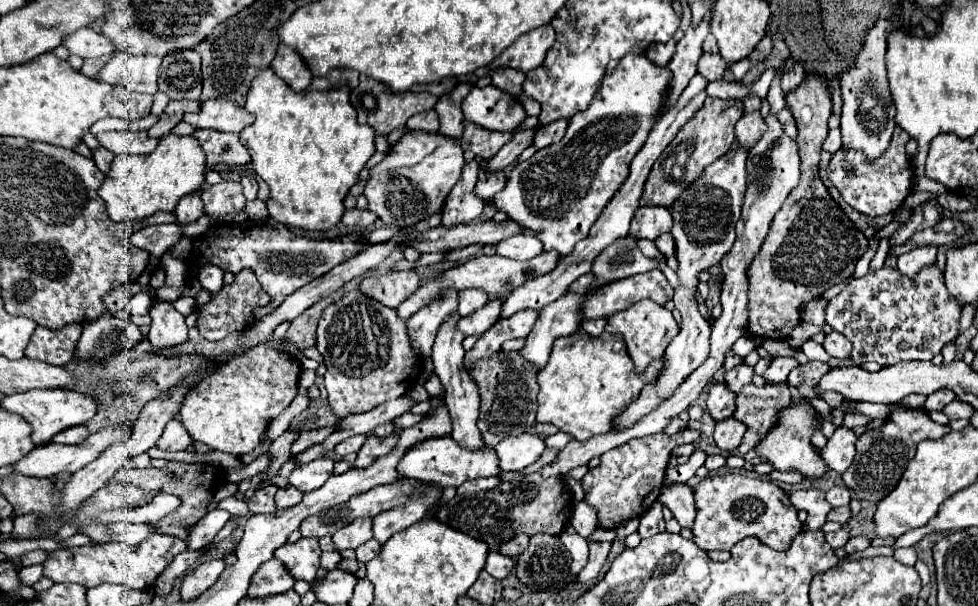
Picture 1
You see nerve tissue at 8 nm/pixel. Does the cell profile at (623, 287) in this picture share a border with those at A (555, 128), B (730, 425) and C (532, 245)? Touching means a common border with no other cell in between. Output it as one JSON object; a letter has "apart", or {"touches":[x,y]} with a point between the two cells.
{"A":"apart","B":"apart","C":"apart"}

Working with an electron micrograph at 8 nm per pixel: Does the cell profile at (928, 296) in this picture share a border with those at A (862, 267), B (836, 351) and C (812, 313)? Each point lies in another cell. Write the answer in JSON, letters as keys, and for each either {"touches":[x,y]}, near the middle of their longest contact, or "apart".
{"A":{"touches":[861,276]},"B":{"touches":[847,340]},"C":{"touches":[824,311]}}

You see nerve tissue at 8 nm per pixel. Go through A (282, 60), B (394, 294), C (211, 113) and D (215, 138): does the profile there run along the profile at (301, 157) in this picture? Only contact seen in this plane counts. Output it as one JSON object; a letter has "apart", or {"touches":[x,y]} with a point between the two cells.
{"A":{"touches":[285,81]},"B":"apart","C":{"touches":[252,115]},"D":{"touches":[245,146]}}

